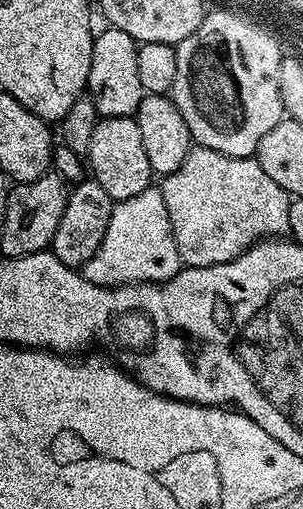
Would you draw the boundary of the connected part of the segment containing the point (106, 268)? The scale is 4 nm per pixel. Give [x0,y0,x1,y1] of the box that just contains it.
[84,186,182,288]

